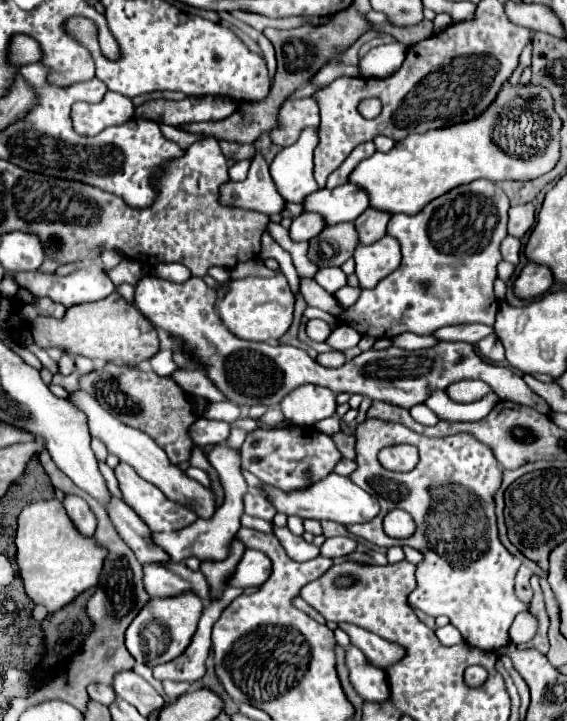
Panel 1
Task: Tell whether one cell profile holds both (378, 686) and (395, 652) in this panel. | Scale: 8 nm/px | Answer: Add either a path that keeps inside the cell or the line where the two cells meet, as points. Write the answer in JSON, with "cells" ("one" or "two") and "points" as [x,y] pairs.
{"cells":"two","points":[[339,627],[348,633],[351,641],[368,657],[371,665],[384,670]]}

